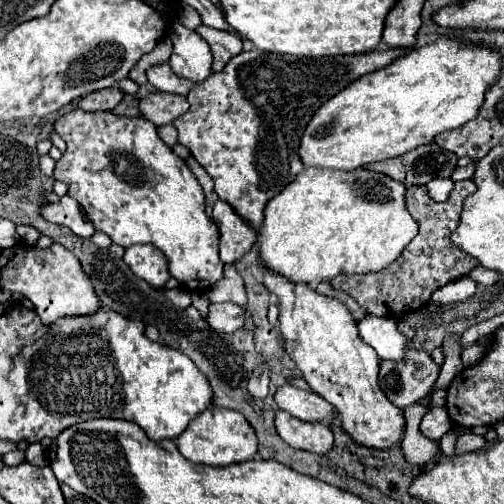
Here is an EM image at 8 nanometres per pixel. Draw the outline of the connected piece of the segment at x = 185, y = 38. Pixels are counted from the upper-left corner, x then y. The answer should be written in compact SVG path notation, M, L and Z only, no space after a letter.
M180 22L170 28L168 34L174 42L170 56L170 68L192 82L202 82L212 74L212 54L208 44L194 32L184 28Z

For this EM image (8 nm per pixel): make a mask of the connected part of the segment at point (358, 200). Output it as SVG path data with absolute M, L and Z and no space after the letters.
M304 168L294 182L290 182L278 196L274 196L264 210L264 224L260 228L258 240L256 240L256 248L260 258L266 262L266 266L282 276L286 276L292 282L320 282L320 280L332 280L338 274L366 274L366 272L378 272L382 268L386 268L388 264L392 264L392 260L396 260L402 250L406 248L406 244L410 244L410 240L414 240L414 236L418 234L418 224L416 220L410 216L408 208L406 208L406 186L398 184L396 180L390 180L390 176L382 176L378 172L372 170L364 170L358 168L354 172L334 172L334 170L322 170L322 168Z

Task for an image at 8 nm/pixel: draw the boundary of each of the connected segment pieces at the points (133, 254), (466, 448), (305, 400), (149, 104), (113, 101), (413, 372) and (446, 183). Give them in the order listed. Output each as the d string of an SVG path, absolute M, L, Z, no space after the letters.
M146 244L130 246L124 252L124 260L130 266L130 270L138 278L146 280L152 288L160 290L170 280L166 258L154 246L146 246Z
M464 432L458 440L456 440L456 454L466 454L466 452L474 452L480 450L486 444L486 440L482 436L476 436L472 432Z
M284 386L276 392L276 402L282 410L286 410L292 416L306 420L306 422L332 424L336 420L334 406L330 402L322 400L312 390L300 390L296 386Z
M152 92L140 100L140 112L156 126L170 124L178 116L188 110L186 96L180 94L166 94L166 92Z
M118 86L114 88L106 88L106 90L98 90L92 92L90 96L82 98L78 102L78 108L82 108L84 112L96 112L96 110L112 110L120 100L122 100L122 90Z
M410 350L406 362L398 364L392 360L380 362L378 384L386 398L400 410L410 404L424 400L436 386L440 366L430 358L428 352Z
M440 178L440 180L432 180L430 184L426 184L428 196L434 202L444 202L448 198L448 192L452 190L452 186L454 186L454 182L450 178Z

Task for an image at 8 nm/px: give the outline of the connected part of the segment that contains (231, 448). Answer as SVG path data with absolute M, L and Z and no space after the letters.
M210 406L208 410L204 410L194 420L194 424L190 424L178 436L176 446L178 446L180 454L186 460L190 460L192 464L206 464L206 466L222 468L222 466L238 464L238 462L244 462L244 460L252 460L256 450L258 450L258 440L256 440L256 434L254 434L252 426L246 422L246 418L240 412Z

